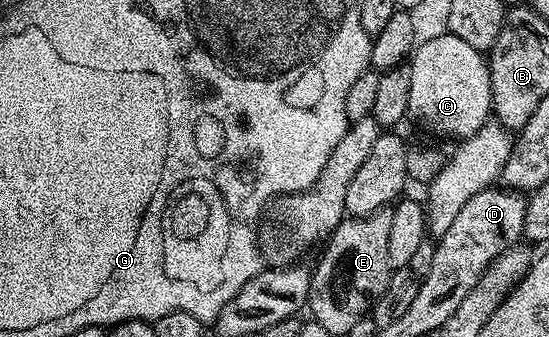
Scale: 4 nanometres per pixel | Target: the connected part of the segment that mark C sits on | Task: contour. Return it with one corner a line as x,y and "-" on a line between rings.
447,32
434,40
419,41
408,64
412,68
411,119
419,118
432,133
453,140
470,138
491,121
490,63
483,51

